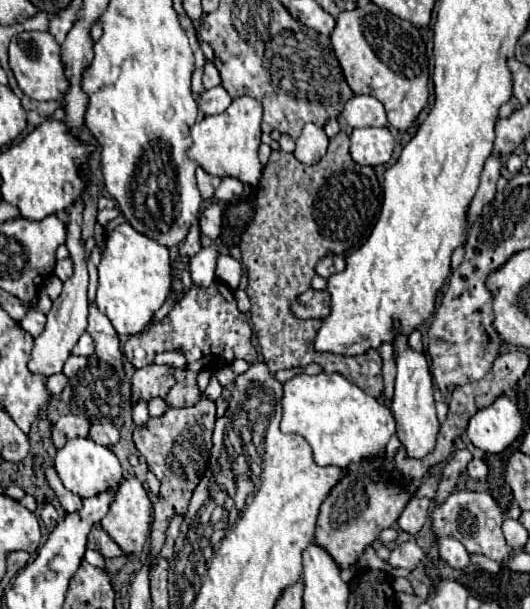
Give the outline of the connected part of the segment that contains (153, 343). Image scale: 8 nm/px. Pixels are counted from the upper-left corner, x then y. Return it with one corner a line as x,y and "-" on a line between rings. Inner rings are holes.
214,281
206,289
190,287
160,323
148,327
144,333
134,335
124,343
126,361
132,363
136,369
154,363
154,353
174,351
174,349
182,349
188,359
186,369
174,371
178,385
174,385
166,395
166,403
174,407
188,407
196,403
196,399
200,397
200,389
196,385
196,373
200,369
216,371
224,365
230,365
236,359
254,363
258,357
252,345
252,329
246,321
246,315
236,307
234,291
222,281

